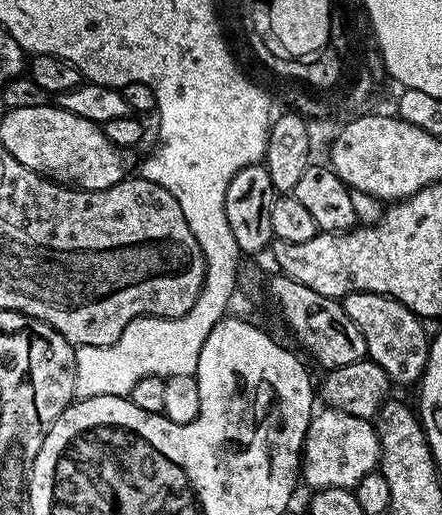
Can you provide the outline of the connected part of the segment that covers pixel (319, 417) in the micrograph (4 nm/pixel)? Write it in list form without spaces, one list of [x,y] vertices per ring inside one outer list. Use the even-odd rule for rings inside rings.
[[[321,408],[309,420],[299,474],[313,490],[325,490],[328,486],[347,490],[357,486],[363,476],[374,473],[380,460],[377,427],[370,419],[351,416],[342,410]]]

